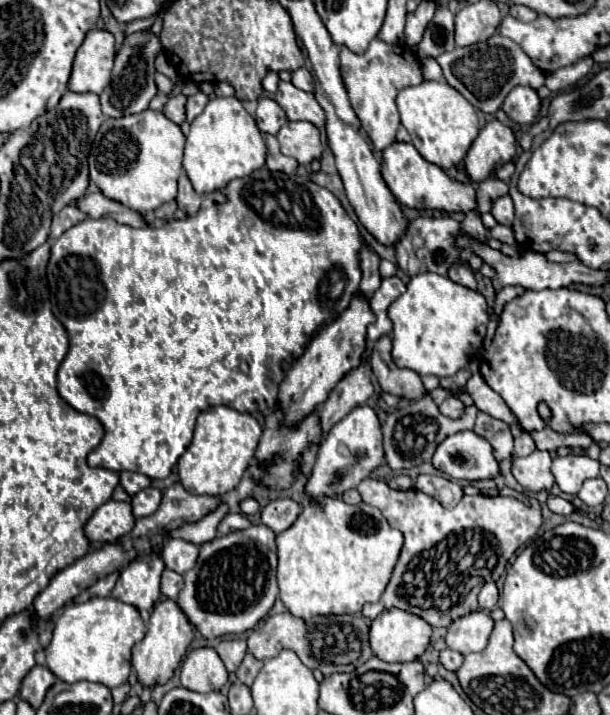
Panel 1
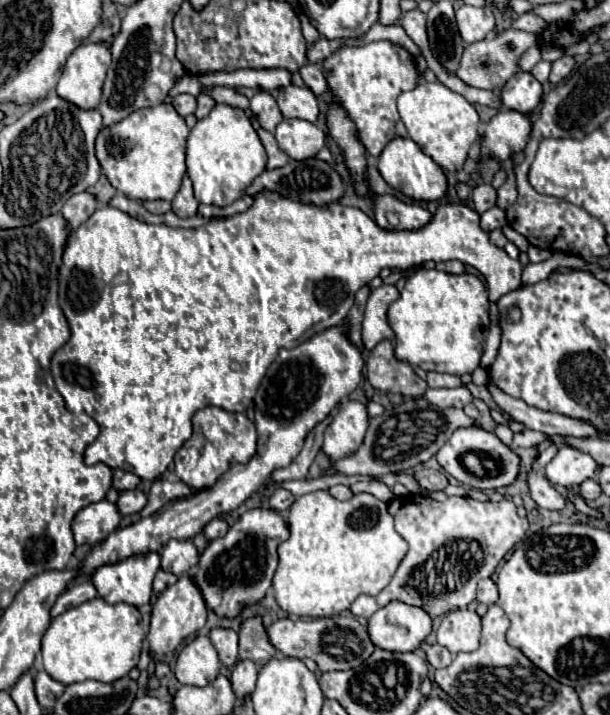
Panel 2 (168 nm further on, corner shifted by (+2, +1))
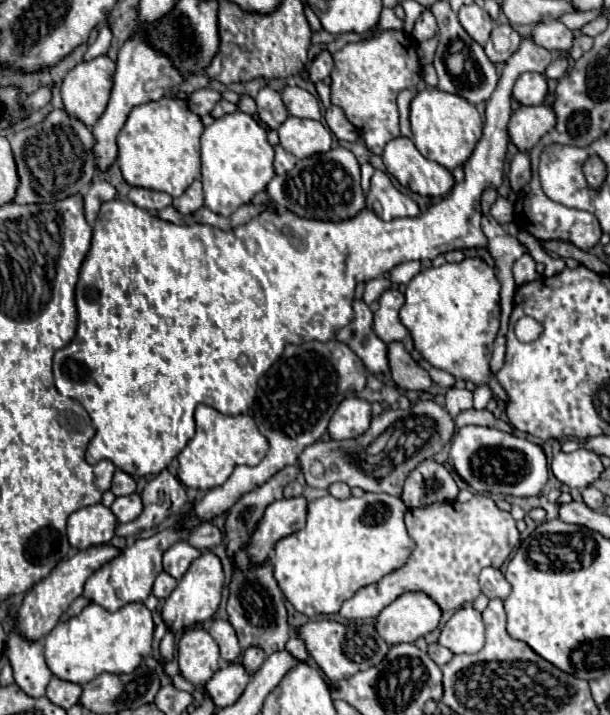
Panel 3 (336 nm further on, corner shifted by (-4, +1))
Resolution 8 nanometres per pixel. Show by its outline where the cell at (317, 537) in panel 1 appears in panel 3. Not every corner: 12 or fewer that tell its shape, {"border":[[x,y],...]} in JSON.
{"border":[[385,492],[309,502],[271,552],[305,616],[337,614],[413,550]]}

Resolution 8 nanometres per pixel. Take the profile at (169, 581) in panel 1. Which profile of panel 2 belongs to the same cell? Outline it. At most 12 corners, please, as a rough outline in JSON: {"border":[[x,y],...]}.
{"border":[[159,570],[153,592],[163,592],[177,582],[177,576]]}

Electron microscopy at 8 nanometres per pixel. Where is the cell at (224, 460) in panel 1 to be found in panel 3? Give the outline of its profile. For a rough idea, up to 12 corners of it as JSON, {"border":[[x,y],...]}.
{"border":[[195,408],[177,456],[187,488],[217,488],[269,442],[247,414]]}

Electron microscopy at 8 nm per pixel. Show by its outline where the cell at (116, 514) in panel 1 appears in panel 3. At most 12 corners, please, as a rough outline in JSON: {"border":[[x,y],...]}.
{"border":[[103,504],[73,512],[67,520],[71,548],[107,544],[117,518]]}

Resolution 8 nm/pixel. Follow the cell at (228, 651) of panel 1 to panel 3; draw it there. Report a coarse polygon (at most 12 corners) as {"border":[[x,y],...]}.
{"border":[[213,620],[209,634],[223,660],[239,660],[241,646],[227,620]]}

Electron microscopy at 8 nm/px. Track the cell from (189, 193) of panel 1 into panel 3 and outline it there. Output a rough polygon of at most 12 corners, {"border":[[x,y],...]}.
{"border":[[195,180],[173,208],[193,214],[203,206],[201,182]]}

